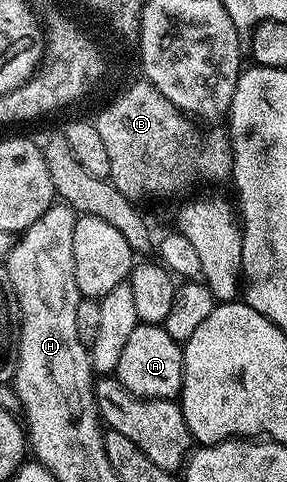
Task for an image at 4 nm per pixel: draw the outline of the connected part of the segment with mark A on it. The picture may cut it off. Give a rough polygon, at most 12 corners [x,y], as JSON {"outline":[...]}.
{"outline":[[138,322],[115,377],[141,399],[176,400],[182,344]]}

